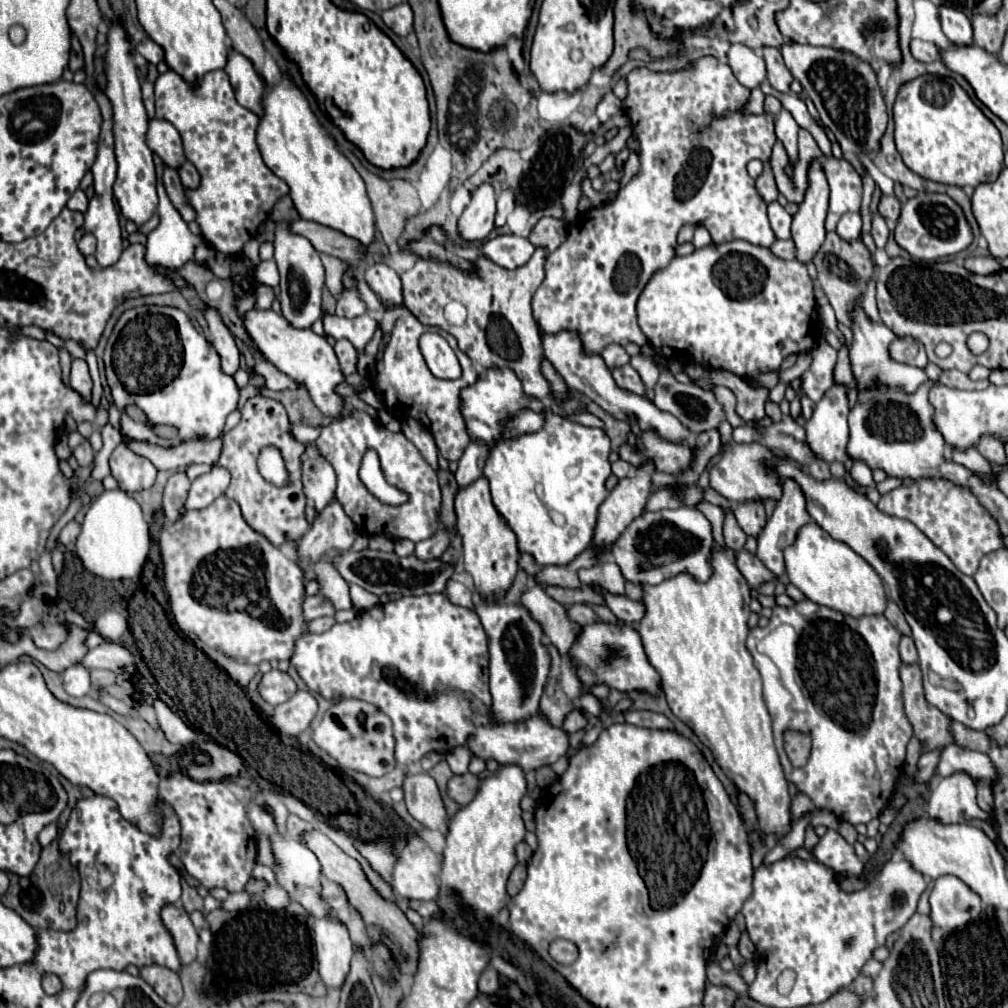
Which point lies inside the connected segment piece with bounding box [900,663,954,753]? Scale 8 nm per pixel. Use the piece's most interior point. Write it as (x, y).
(930, 726)

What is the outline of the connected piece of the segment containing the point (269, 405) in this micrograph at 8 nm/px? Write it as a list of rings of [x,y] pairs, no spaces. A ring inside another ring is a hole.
[[[256,395],[244,403],[240,413],[242,413],[240,423],[232,431],[220,433],[222,455],[216,461],[216,465],[228,469],[232,475],[226,495],[240,505],[246,523],[252,529],[256,529],[258,533],[266,535],[276,547],[280,547],[288,541],[298,541],[310,527],[306,521],[306,513],[304,513],[304,509],[306,509],[304,489],[300,485],[300,453],[304,453],[304,445],[292,437],[290,421],[288,421],[286,409],[280,401],[268,399],[264,395]],[[266,445],[276,445],[282,451],[282,457],[290,471],[288,487],[276,487],[276,485],[264,481],[264,477],[260,475],[256,459],[258,459],[260,449]]]

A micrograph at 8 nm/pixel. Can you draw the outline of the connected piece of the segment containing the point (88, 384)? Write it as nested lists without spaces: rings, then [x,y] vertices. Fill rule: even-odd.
[[[72,359],[72,373],[70,373],[70,385],[76,389],[84,401],[90,401],[92,397],[92,379],[88,373],[88,365],[84,359]]]

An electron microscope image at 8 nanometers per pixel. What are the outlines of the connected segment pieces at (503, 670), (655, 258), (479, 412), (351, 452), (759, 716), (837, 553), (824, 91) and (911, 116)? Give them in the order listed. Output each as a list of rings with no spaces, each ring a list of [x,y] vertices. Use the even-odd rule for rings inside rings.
[[[478,595],[474,601],[474,611],[478,613],[478,617],[490,637],[490,693],[494,697],[494,719],[500,723],[522,721],[538,711],[542,687],[544,687],[548,671],[550,671],[550,653],[542,641],[544,633],[540,629],[540,623],[520,603],[492,603],[492,605],[488,605]]]
[[[700,57],[692,63],[692,67],[688,69],[682,69],[682,71],[672,71],[672,73],[654,73],[646,67],[636,67],[628,73],[628,95],[624,99],[624,111],[626,115],[630,117],[630,123],[632,123],[632,131],[634,131],[634,137],[638,139],[640,143],[640,171],[638,175],[634,175],[626,187],[622,187],[616,195],[614,201],[608,201],[606,205],[602,207],[594,207],[590,211],[584,211],[578,219],[578,223],[572,223],[568,227],[568,237],[566,241],[554,251],[554,253],[548,253],[546,257],[546,279],[544,283],[540,285],[540,289],[534,293],[534,299],[532,299],[532,309],[534,309],[534,319],[536,323],[540,325],[540,329],[544,333],[558,333],[560,329],[572,329],[572,331],[578,331],[582,335],[582,341],[584,341],[584,349],[588,353],[600,353],[606,345],[610,343],[618,343],[618,345],[626,345],[626,343],[636,343],[636,345],[644,345],[648,343],[646,335],[642,333],[642,329],[638,327],[636,323],[636,301],[638,301],[638,295],[642,293],[644,285],[648,283],[648,279],[652,277],[652,273],[656,273],[658,269],[666,267],[668,261],[672,259],[676,252],[675,249],[678,245],[677,235],[680,231],[680,227],[684,225],[704,225],[710,235],[712,235],[712,241],[714,243],[724,243],[724,241],[732,241],[732,239],[742,239],[742,241],[748,241],[752,245],[762,245],[762,247],[770,247],[774,241],[776,241],[776,235],[770,227],[770,223],[767,215],[767,204],[758,194],[755,187],[755,179],[753,179],[746,171],[746,165],[748,161],[752,159],[760,159],[762,163],[766,163],[770,159],[770,153],[772,153],[772,147],[776,143],[776,133],[774,133],[774,117],[768,115],[768,113],[762,113],[762,115],[752,115],[752,113],[744,113],[744,105],[748,103],[750,99],[750,89],[740,85],[736,81],[736,77],[732,75],[732,69],[730,65],[726,63],[720,63],[716,57]]]
[[[508,367],[484,369],[484,375],[460,391],[460,413],[466,423],[466,431],[472,441],[484,441],[490,445],[484,477],[490,483],[492,501],[498,513],[508,521],[510,529],[518,537],[518,549],[534,555],[538,565],[568,565],[576,555],[580,555],[594,537],[598,507],[608,495],[606,479],[612,475],[610,469],[610,439],[598,427],[586,427],[572,419],[566,419],[552,411],[544,401],[528,397],[522,389],[520,379]],[[530,409],[544,417],[544,425],[536,433],[522,433],[518,437],[504,437],[508,421],[514,419],[518,411]]]
[[[356,411],[350,415],[344,415],[330,425],[326,425],[320,431],[320,437],[316,439],[316,449],[320,449],[320,455],[334,467],[338,477],[336,497],[342,503],[346,515],[356,523],[356,529],[364,535],[370,533],[384,533],[390,539],[410,539],[414,543],[432,537],[436,533],[440,519],[440,487],[436,473],[432,467],[422,459],[420,451],[402,435],[392,433],[386,427],[382,427],[376,419],[372,419],[364,411]],[[366,449],[376,449],[380,455],[380,465],[384,471],[384,477],[390,485],[402,489],[408,493],[408,503],[400,507],[390,507],[380,503],[376,497],[368,493],[368,489],[358,479],[360,461]]]
[[[712,547],[710,555],[712,575],[708,581],[700,583],[690,573],[678,573],[664,579],[660,585],[642,585],[644,597],[642,603],[646,613],[636,625],[636,631],[642,637],[644,649],[650,663],[660,675],[660,685],[666,693],[672,713],[688,723],[698,739],[710,747],[716,757],[716,763],[722,767],[726,777],[736,783],[740,791],[746,791],[748,797],[756,801],[758,823],[764,833],[784,835],[790,831],[790,795],[788,785],[778,761],[778,753],[772,739],[772,721],[762,699],[762,679],[754,667],[752,655],[746,649],[748,637],[748,617],[750,617],[750,587],[742,573],[736,567],[736,553],[724,547],[718,551]]]
[[[814,521],[800,527],[796,541],[784,549],[786,573],[792,585],[796,585],[810,601],[832,607],[850,617],[878,615],[886,609],[886,591],[878,573],[846,543],[832,539]]]
[[[786,43],[782,45],[782,57],[790,73],[802,83],[804,91],[814,101],[820,121],[834,133],[838,139],[844,159],[864,175],[866,167],[860,161],[860,153],[874,155],[880,151],[880,137],[886,131],[886,105],[876,81],[876,73],[868,63],[856,59],[854,55],[840,53],[826,47]]]
[[[922,75],[902,85],[894,103],[896,147],[904,163],[920,177],[944,185],[980,185],[994,181],[1004,167],[1002,139],[996,125],[952,79]]]

